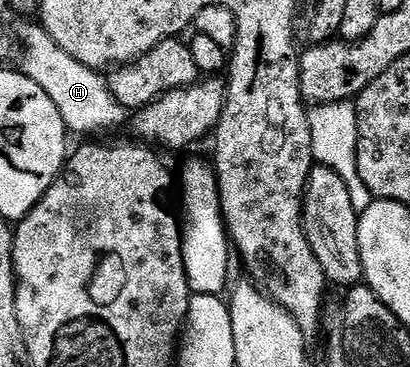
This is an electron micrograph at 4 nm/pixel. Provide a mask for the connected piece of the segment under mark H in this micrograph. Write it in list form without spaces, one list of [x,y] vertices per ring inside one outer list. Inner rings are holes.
[[[34,25],[32,32],[28,32],[24,36],[24,54],[22,56],[21,73],[24,73],[30,80],[40,85],[44,92],[49,94],[49,99],[56,104],[57,110],[66,122],[69,131],[76,132],[92,132],[95,129],[108,128],[110,126],[118,126],[126,116],[125,107],[119,105],[112,96],[107,79],[99,72],[88,68],[84,64],[80,64],[60,48],[58,44],[50,36],[41,25]]]

